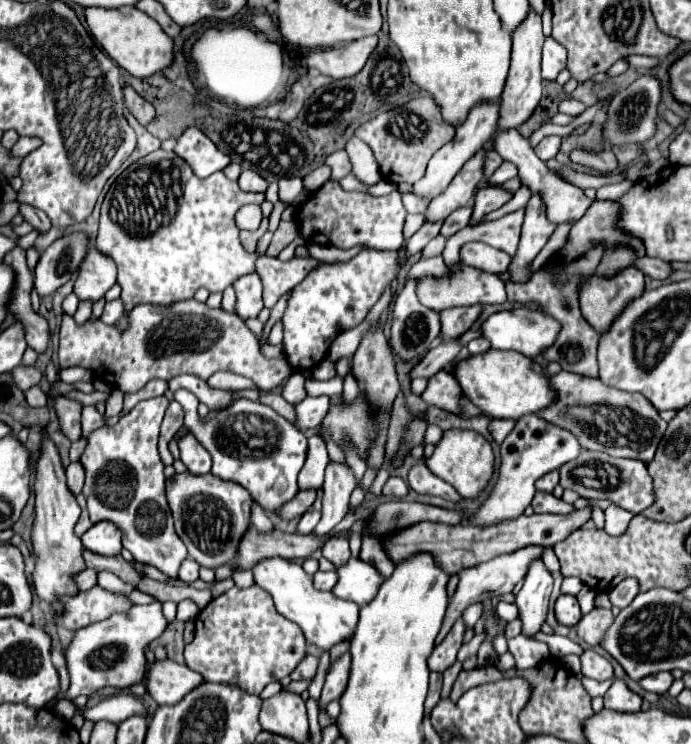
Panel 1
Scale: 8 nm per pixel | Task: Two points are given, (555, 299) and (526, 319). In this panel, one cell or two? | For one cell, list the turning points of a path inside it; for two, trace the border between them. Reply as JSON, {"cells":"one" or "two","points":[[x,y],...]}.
{"cells":"two","points":[[537,311],[545,313],[546,316],[554,317],[554,320],[561,324],[557,340],[541,354]]}

